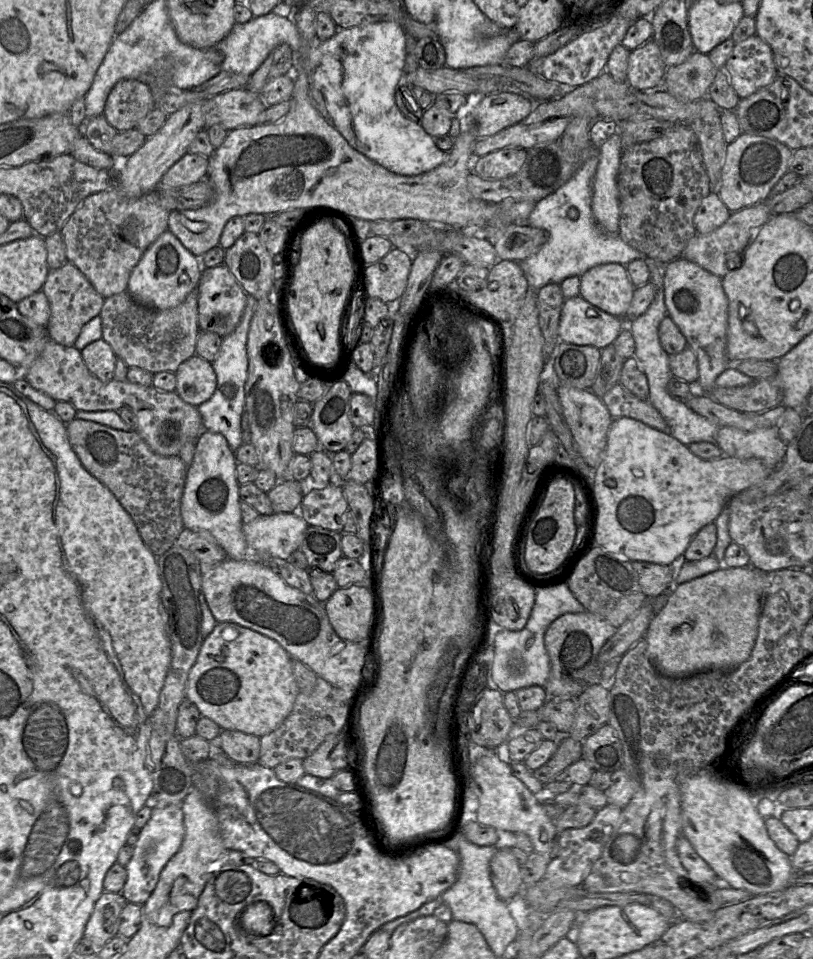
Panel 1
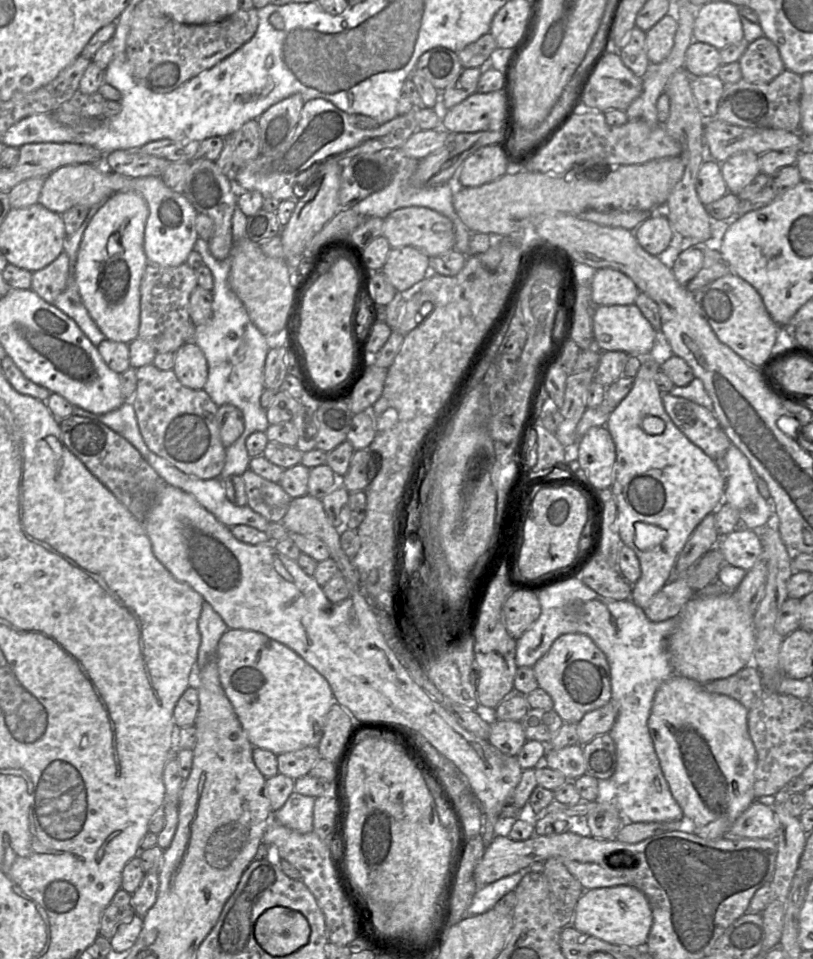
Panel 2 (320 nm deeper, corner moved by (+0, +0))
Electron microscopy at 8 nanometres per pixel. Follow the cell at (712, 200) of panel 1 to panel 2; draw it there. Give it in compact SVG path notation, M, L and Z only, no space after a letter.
M709 156L698 173L696 191L704 206L721 199L729 193L721 173L721 164Z

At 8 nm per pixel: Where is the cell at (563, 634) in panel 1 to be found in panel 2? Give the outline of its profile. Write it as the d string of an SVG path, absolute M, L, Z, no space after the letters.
M580 633L559 636L533 667L539 688L553 700L553 710L565 723L577 724L583 716L611 701L610 668L592 639Z

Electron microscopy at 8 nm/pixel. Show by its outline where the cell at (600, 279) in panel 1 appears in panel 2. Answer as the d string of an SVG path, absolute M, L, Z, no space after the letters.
M602 268L594 271L591 279L591 299L598 306L634 304L639 290L623 272Z

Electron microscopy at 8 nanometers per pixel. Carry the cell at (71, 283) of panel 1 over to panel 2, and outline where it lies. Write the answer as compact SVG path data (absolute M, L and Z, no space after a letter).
M63 251L50 265L32 273L31 289L49 304L66 289L71 273L70 261Z

